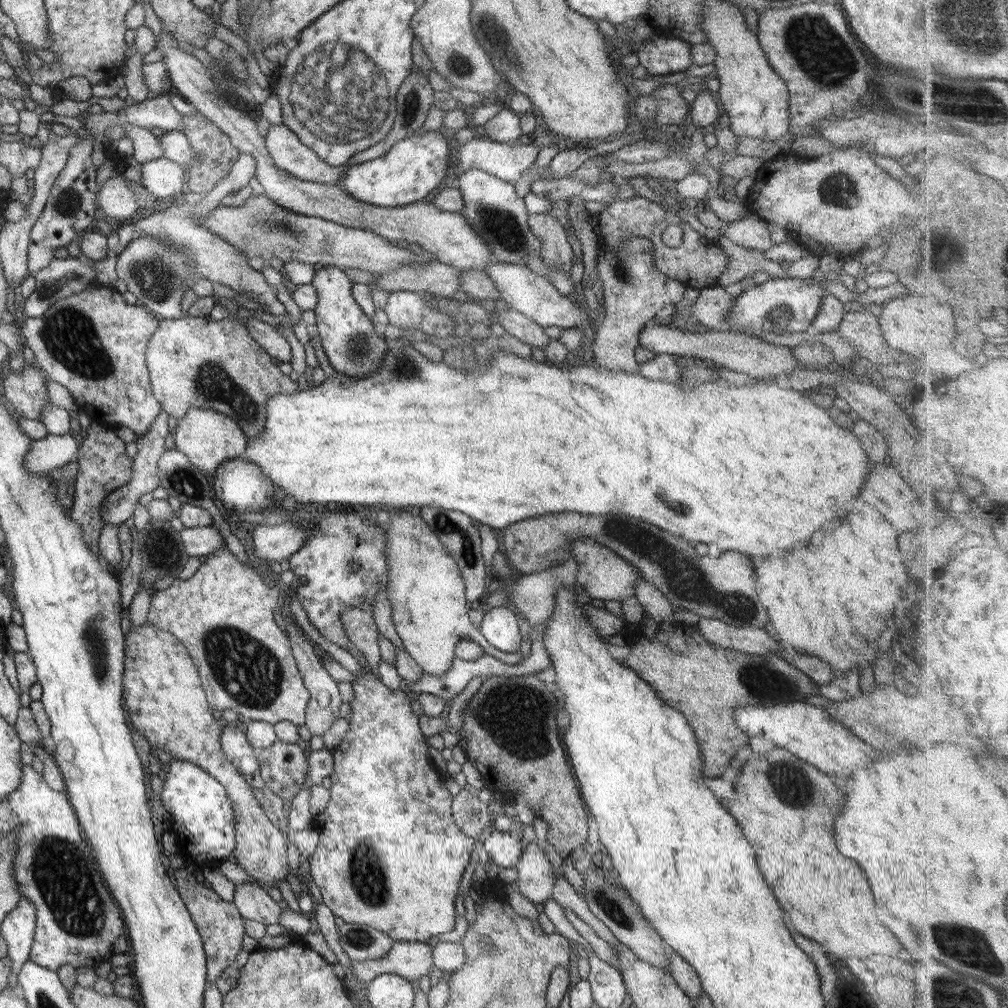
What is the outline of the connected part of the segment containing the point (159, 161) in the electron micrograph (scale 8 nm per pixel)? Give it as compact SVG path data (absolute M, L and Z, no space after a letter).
M161 157L144 162L140 171L140 184L159 202L168 203L173 194L184 191L185 168L168 158Z

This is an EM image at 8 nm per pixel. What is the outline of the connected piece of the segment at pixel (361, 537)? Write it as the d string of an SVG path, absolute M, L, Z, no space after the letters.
M314 512L310 517L315 520L306 534L303 546L288 559L288 569L299 582L294 593L307 615L309 624L317 629L323 638L343 650L354 650L341 626L340 615L346 607L370 611L380 586L385 586L387 590L386 534L377 524L355 514Z

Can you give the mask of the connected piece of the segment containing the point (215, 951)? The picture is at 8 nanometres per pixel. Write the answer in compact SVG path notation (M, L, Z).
M186 868L176 869L173 878L175 878L173 886L195 923L196 931L202 940L206 961L206 985L214 985L215 980L223 970L234 965L237 952L242 950L242 939L244 938L243 918L233 902L222 901L213 892L213 889L207 888L203 883L198 882L195 875L187 871Z

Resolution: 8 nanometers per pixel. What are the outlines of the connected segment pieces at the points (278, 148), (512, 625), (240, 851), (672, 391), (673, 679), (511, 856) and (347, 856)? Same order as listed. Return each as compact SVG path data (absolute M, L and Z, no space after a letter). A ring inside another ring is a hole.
M282 123L270 125L264 144L274 165L299 180L335 185L340 182L340 178L349 167L346 163L339 166L327 164L310 148L300 144L299 140Z
M507 606L493 608L484 614L479 632L493 648L501 652L517 652L521 637L516 619Z
M141 624L140 626L131 626L129 628L129 632L124 638L124 671L122 674L122 683L121 683L121 698L122 698L122 708L124 712L126 712L127 718L129 719L130 726L139 732L145 740L149 743L151 748L157 748L157 750L163 750L163 752L168 752L173 757L172 761L184 761L185 763L191 763L195 766L198 766L203 772L206 772L209 776L212 776L221 786L225 789L226 797L230 800L230 810L232 810L233 815L233 828L234 828L234 839L235 839L235 848L233 849L233 856L235 857L235 863L239 864L245 872L251 878L255 880L259 880L259 882L263 883L261 888L267 889L268 887L276 887L278 886L278 882L280 880L285 880L287 875L288 866L287 860L285 859L285 839L283 834L279 829L271 825L265 813L261 810L259 802L253 797L252 788L250 784L245 782L245 779L241 776L240 772L237 772L237 769L227 758L225 758L225 754L222 752L222 748L220 745L220 734L221 731L219 729L219 724L217 720L213 718L211 715L211 710L208 707L208 702L205 700L205 694L203 694L203 690L201 690L201 682L199 682L199 676L197 676L197 670L195 670L195 666L191 664L191 658L189 658L189 654L185 652L185 648L181 646L181 641L177 640L176 636L169 634L169 632L163 632L163 630L157 630L155 626L147 626L147 624Z
M409 344L398 350L389 349L380 368L369 376L355 379L344 374L333 374L325 382L316 387L310 385L305 391L272 396L266 402L264 429L257 438L247 442L242 457L256 464L269 478L274 489L283 490L285 496L291 496L295 502L339 502L361 506L381 504L389 508L437 507L461 512L493 529L505 528L547 513L577 512L585 516L621 514L647 522L692 544L717 544L721 552L735 550L755 558L767 558L773 552L805 548L815 530L823 528L837 512L843 518L843 508L859 494L865 482L870 462L862 442L851 430L835 425L826 409L816 405L804 392L795 391L785 383L762 379L753 381L749 386L733 386L723 379L716 379L714 382L681 387L660 380L647 380L637 372L605 370L591 362L574 361L568 367L554 366L549 362L521 359L511 353L495 350L486 366L475 360L476 368L455 370L442 360L439 363L427 361ZM833 502L841 504L841 510L833 510Z
M675 622L672 628L657 632L653 642L641 638L639 644L631 648L631 656L623 664L633 669L657 693L657 696L665 701L665 704L683 714L693 729L700 748L704 764L703 776L709 776L709 778L719 778L725 766L729 765L729 759L735 756L739 748L749 743L749 736L734 723L733 711L736 708L747 708L755 704L759 707L765 705L765 700L769 706L774 703L787 704L819 695L817 685L800 670L784 661L777 653L767 653L764 656L726 648L725 656L725 650L721 650L720 646L706 641L695 628L679 622Z
M493 829L482 842L482 847L493 864L507 870L515 868L519 860L522 851L520 843L518 838L512 837L509 832Z
M364 671L362 675L354 676L351 682L353 699L350 704L351 712L348 721L348 729L345 731L341 743L329 750L332 757L333 770L329 775L331 785L329 788L329 802L325 804L323 812L313 816L311 828L318 832L318 843L308 859L309 874L312 881L319 887L322 903L331 911L331 914L341 918L347 924L362 924L370 926L379 932L386 934L394 941L422 942L435 941L437 934L445 934L453 930L456 912L453 909L453 899L459 892L461 873L468 866L470 856L473 856L471 845L474 842L470 836L463 834L452 819L452 797L445 787L444 776L439 774L431 764L427 754L427 745L421 734L418 717L413 715L409 707L410 694L404 688L389 690L383 686L376 673Z

